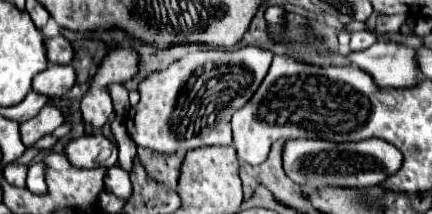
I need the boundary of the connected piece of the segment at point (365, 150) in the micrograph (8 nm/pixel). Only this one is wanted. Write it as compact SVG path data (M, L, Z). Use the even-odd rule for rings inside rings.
M368 138L360 142L328 142L328 140L290 140L284 146L284 170L300 186L376 186L396 174L404 162L402 152L386 140Z

